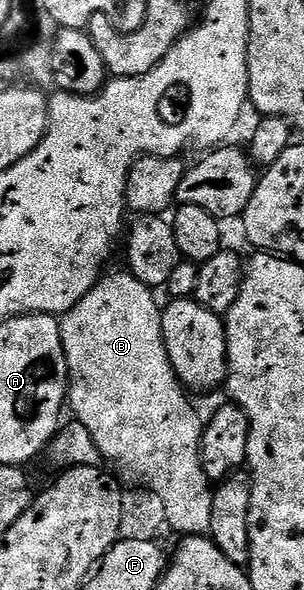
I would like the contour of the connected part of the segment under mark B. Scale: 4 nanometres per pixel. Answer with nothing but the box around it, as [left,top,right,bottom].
[60,271,213,536]

